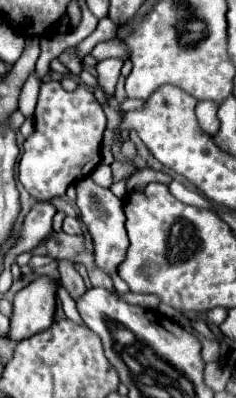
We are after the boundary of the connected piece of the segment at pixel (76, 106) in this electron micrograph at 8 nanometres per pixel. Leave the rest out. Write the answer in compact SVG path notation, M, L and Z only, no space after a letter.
M57 81L41 83L37 109L35 109L35 133L25 139L23 157L19 161L19 181L27 189L27 193L39 201L51 201L55 197L65 195L71 183L77 183L83 177L91 175L93 169L101 163L101 141L105 127L107 127L107 117L91 89L79 85L75 91L65 91Z

